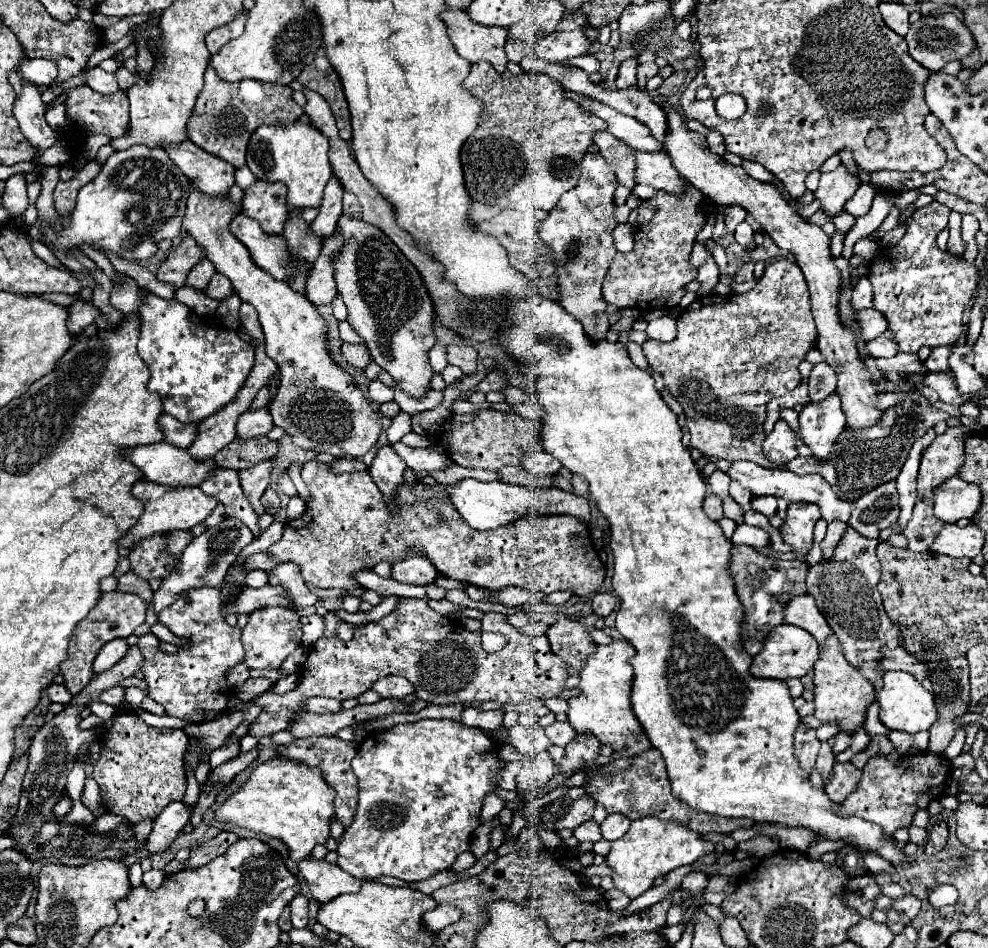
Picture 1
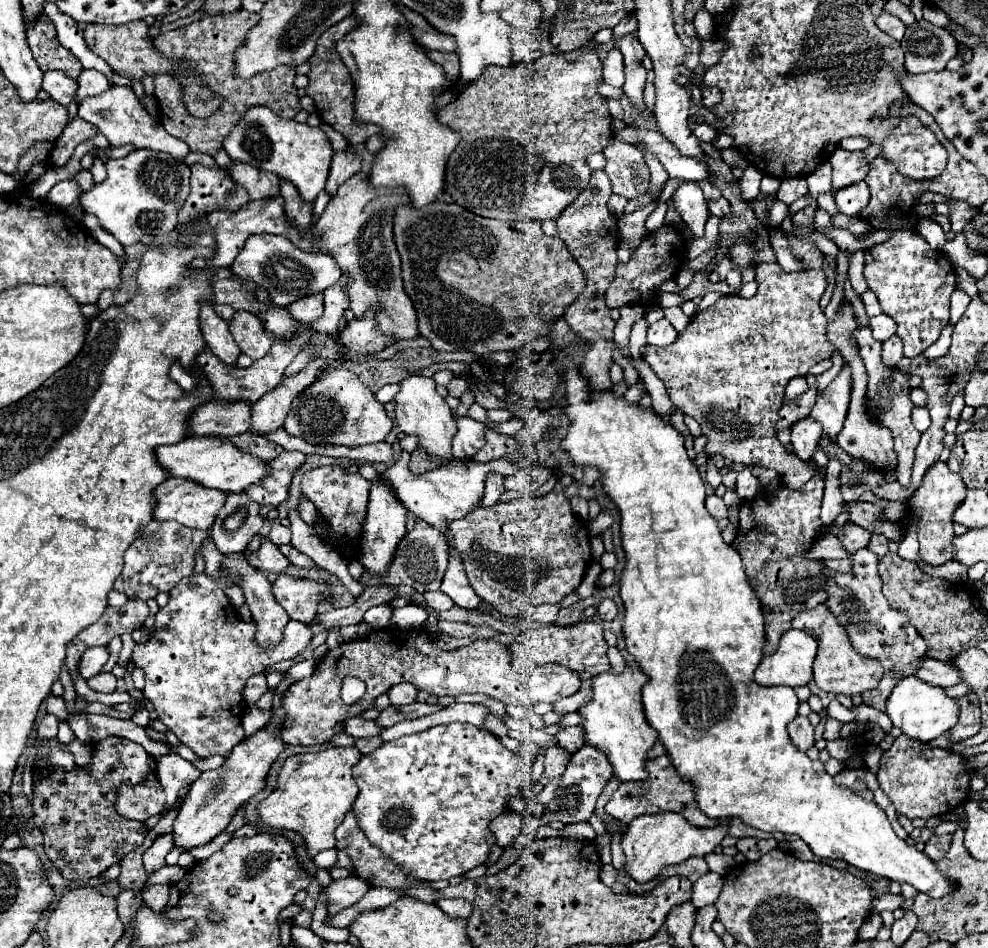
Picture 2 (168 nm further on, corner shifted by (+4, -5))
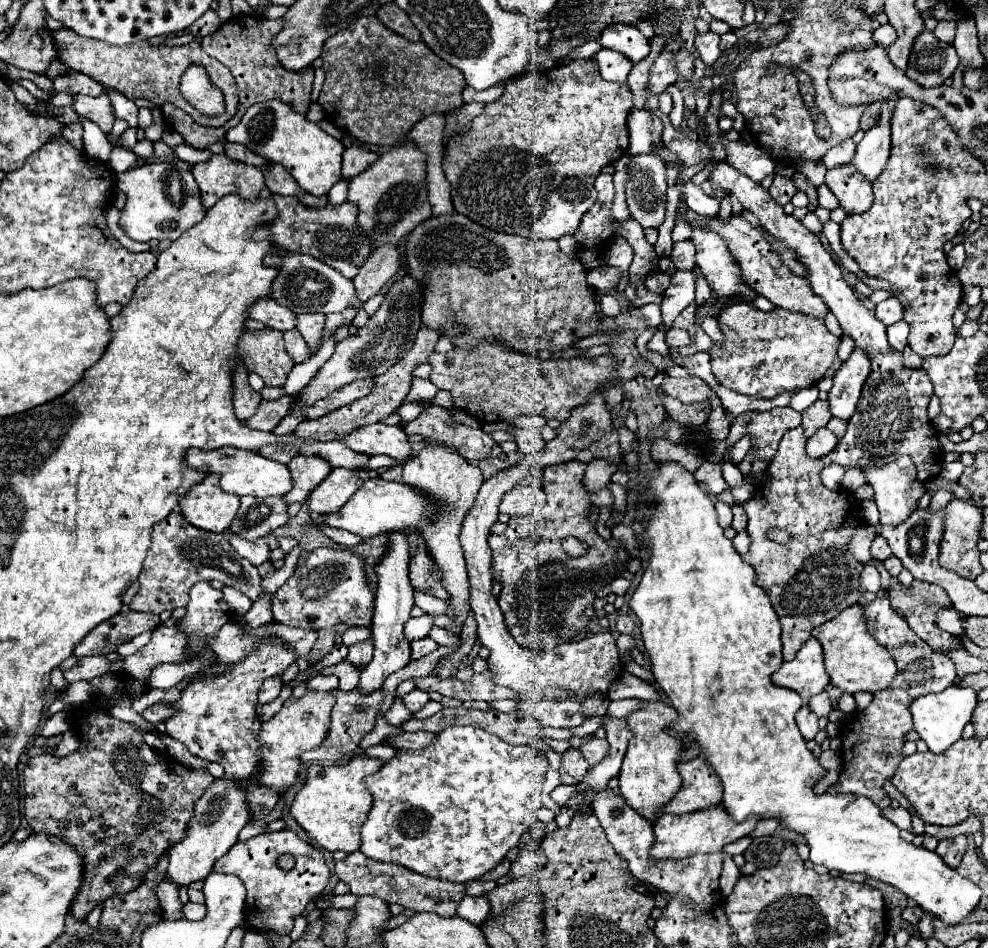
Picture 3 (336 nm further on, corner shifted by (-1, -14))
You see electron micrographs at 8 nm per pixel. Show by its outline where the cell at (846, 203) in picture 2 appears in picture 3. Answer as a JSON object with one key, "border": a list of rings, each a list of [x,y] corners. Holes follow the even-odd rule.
{"border":[[[843,164],[827,170],[825,184],[839,198],[839,204],[847,210],[847,214],[865,212],[873,202],[871,182],[859,174],[853,164]]]}

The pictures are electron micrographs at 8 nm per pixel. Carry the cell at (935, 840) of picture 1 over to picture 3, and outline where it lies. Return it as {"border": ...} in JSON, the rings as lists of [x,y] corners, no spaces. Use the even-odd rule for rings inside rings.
{"border":[[[955,836],[947,840],[939,840],[939,846],[935,852],[945,860],[945,864],[949,864],[951,868],[957,868],[965,850],[967,850],[967,836]]]}

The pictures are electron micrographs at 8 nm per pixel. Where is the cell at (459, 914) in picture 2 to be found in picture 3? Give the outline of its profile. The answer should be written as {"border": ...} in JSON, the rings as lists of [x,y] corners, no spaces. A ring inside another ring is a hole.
{"border":[[[465,896],[457,908],[457,916],[473,922],[473,924],[481,924],[491,912],[491,904],[487,898],[483,896]]]}

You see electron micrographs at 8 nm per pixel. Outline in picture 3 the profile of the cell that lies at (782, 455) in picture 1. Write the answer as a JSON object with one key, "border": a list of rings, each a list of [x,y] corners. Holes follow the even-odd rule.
{"border":[[[821,428],[815,436],[811,436],[807,440],[807,454],[811,458],[821,458],[825,454],[829,454],[835,446],[837,446],[837,436],[829,430],[829,428]]]}

